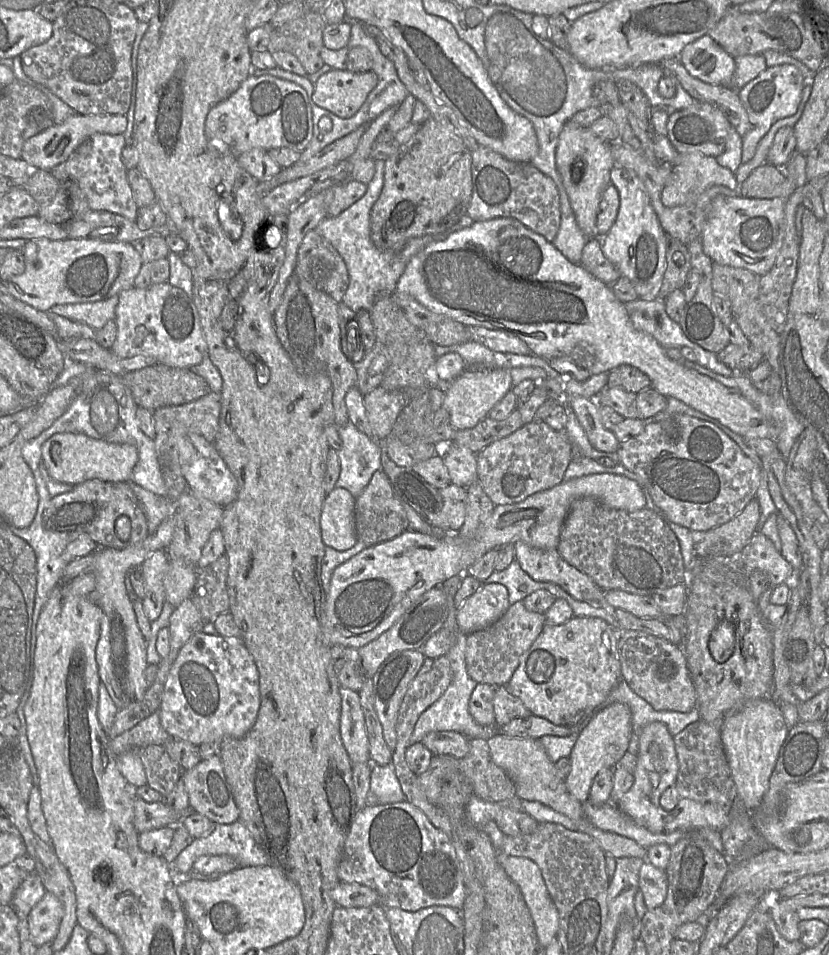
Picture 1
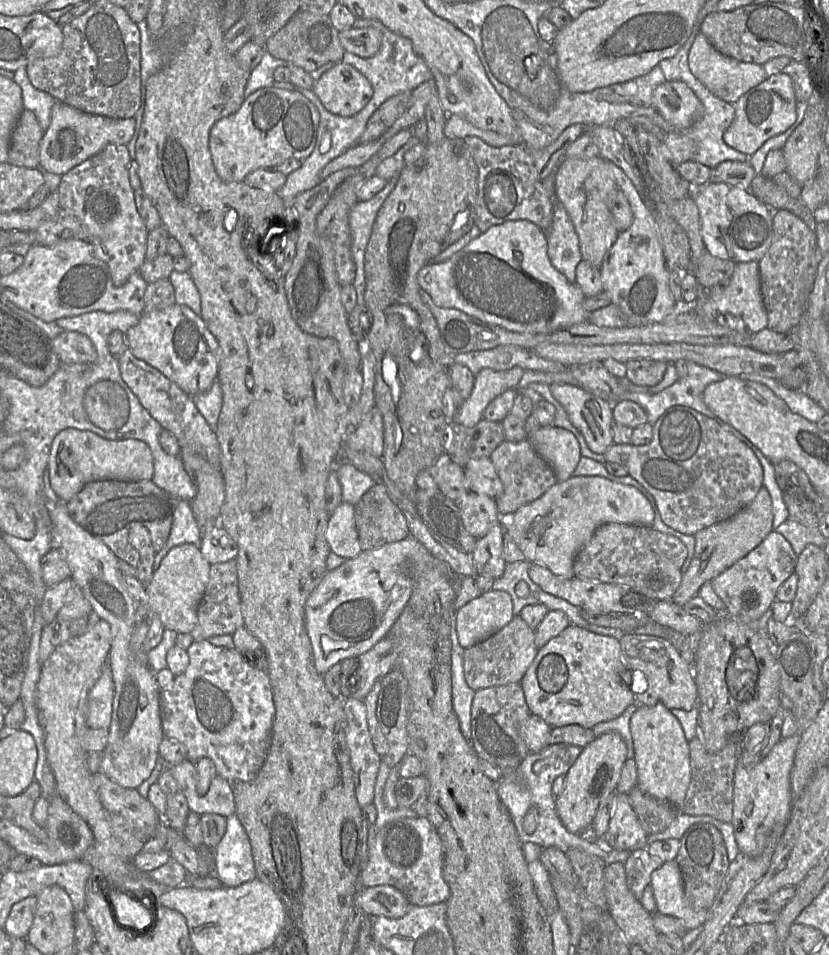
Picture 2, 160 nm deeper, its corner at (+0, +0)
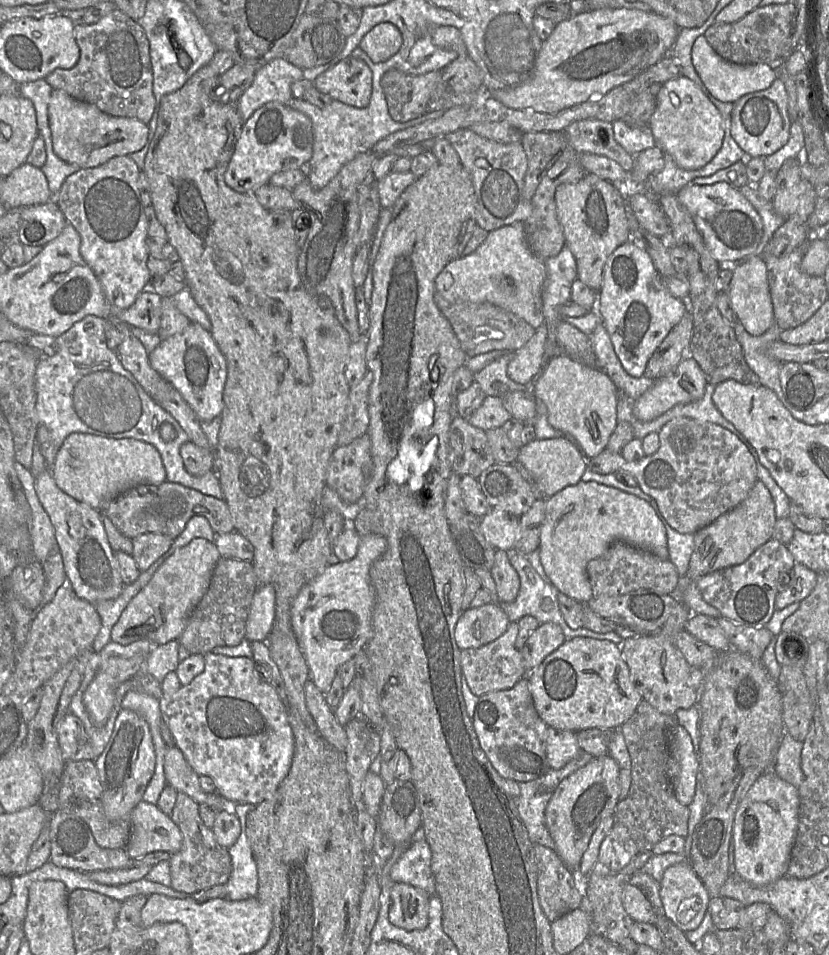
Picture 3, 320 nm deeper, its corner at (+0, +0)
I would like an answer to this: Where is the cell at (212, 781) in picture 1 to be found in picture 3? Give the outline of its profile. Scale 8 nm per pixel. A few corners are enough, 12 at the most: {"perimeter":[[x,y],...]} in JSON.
{"perimeter":[[176,746],[168,747],[164,775],[168,785],[198,805],[206,793],[199,776]]}

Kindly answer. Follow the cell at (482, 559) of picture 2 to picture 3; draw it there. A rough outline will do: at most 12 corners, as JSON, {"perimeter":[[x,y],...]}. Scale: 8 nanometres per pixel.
{"perimeter":[[496,550],[490,570],[500,602],[513,602],[520,578],[509,552]]}

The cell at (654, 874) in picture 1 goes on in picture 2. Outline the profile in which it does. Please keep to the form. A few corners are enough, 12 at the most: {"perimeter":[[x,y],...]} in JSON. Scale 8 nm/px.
{"perimeter":[[675,860],[652,872],[657,913],[682,920],[687,931],[704,925],[684,894]]}

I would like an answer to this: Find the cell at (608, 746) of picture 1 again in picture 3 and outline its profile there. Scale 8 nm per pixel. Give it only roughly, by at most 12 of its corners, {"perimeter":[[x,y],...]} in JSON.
{"perimeter":[[595,757],[555,789],[545,824],[577,871],[614,815],[620,771]]}

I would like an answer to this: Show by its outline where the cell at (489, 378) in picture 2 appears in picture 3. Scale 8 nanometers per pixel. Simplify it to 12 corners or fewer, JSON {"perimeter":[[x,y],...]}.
{"perimeter":[[543,324],[515,351],[507,368],[527,385],[540,369],[548,330]]}

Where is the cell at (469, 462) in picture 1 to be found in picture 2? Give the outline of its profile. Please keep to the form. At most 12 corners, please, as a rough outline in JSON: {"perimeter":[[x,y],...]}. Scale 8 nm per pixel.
{"perimeter":[[489,457],[463,470],[469,492],[494,500],[503,484]]}

